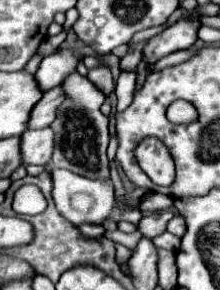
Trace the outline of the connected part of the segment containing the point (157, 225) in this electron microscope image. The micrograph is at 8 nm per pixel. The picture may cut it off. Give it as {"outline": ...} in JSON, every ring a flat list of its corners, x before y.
{"outline":[[162,211,162,213,148,213,140,219,138,223,138,231,142,233,142,237,146,239,154,239,160,233,166,231,166,223,174,217,172,211]]}

